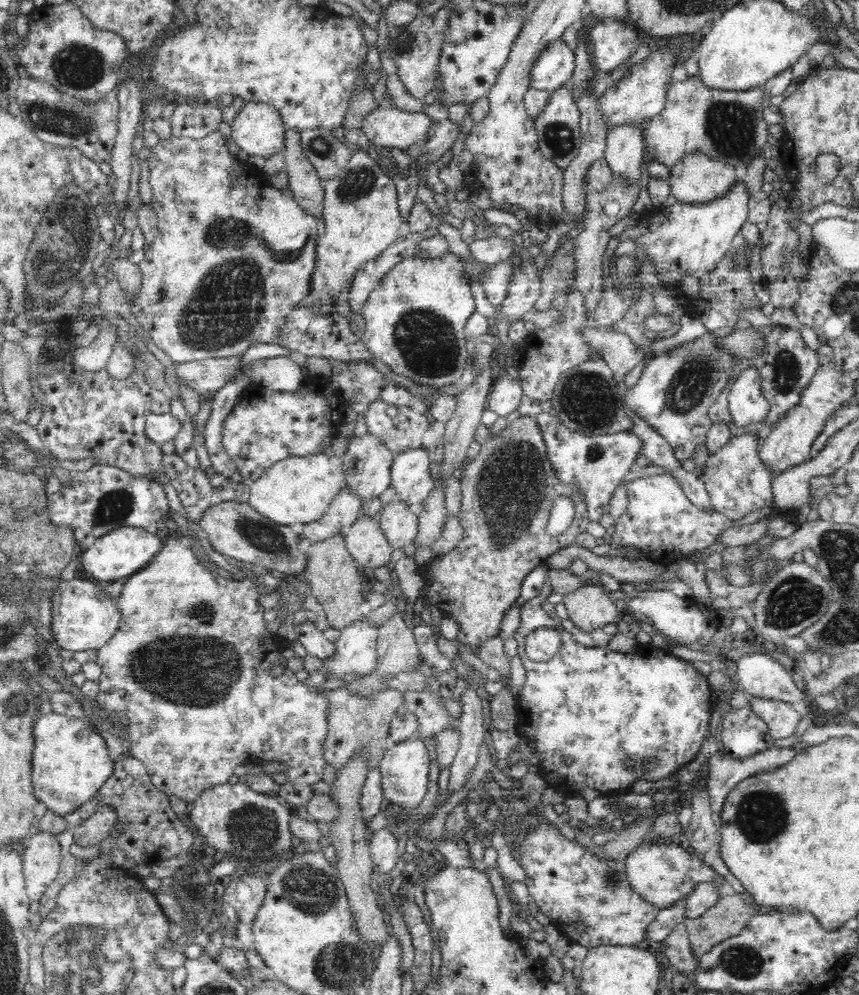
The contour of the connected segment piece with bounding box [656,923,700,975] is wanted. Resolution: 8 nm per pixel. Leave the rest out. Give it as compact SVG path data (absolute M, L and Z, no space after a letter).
M684 923L678 924L678 928L669 934L656 950L662 951L672 969L682 974L694 974L700 966L700 959L692 951L687 926Z

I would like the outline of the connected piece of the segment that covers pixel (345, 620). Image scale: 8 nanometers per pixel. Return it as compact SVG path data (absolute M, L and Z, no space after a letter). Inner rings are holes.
M344 530L324 540L308 544L305 549L308 553L308 566L302 578L307 581L311 593L322 605L330 628L342 631L350 627L350 624L354 624L354 620L364 617L359 608L365 599L363 598L362 577L358 572L359 564L346 547Z

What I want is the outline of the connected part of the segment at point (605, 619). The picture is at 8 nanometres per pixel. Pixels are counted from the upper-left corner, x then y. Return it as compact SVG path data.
M586 585L580 591L575 591L566 595L564 598L564 605L567 609L569 619L583 630L590 632L590 630L601 628L602 626L616 623L618 608L614 604L614 595L597 585Z

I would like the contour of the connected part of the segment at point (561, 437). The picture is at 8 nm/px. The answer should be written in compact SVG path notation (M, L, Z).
M547 410L535 416L547 446L547 457L558 471L562 483L573 486L586 495L590 520L600 520L610 508L610 498L620 485L622 478L632 470L636 458L644 446L644 441L633 431L604 433L603 435L584 436L568 429L558 416L550 415Z

